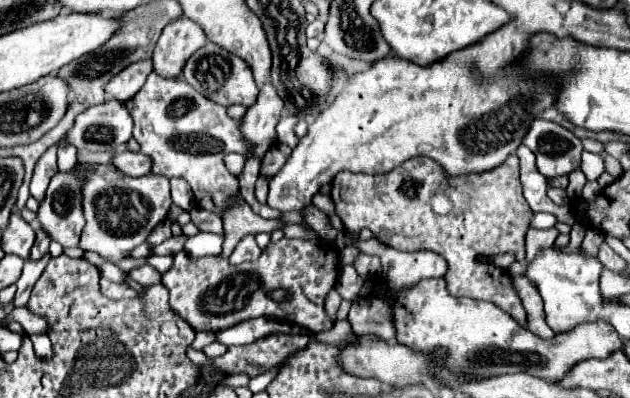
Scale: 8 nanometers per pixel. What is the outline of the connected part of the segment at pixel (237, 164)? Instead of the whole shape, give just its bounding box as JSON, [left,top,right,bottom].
[226,154,246,176]

